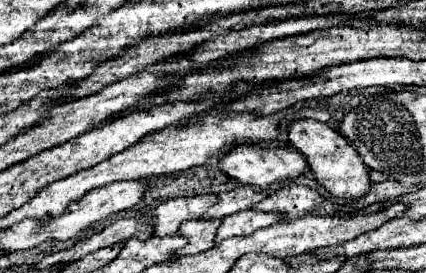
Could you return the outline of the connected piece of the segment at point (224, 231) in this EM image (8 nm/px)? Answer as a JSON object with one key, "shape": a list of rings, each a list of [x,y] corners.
{"shape":[[[255,209],[239,211],[233,213],[231,217],[223,217],[217,235],[215,235],[215,245],[219,245],[223,239],[235,237],[235,235],[251,235],[261,227],[275,225],[279,221],[279,213],[263,213]]]}

